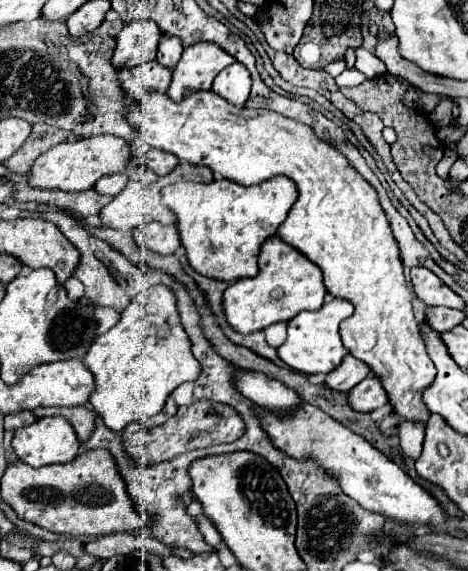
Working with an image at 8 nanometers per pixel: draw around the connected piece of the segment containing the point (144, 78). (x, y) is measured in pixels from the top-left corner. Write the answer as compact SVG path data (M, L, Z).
M156 60L144 62L132 70L132 76L122 82L122 90L140 100L148 94L148 90L168 90L168 82L172 82L172 68L160 66Z

